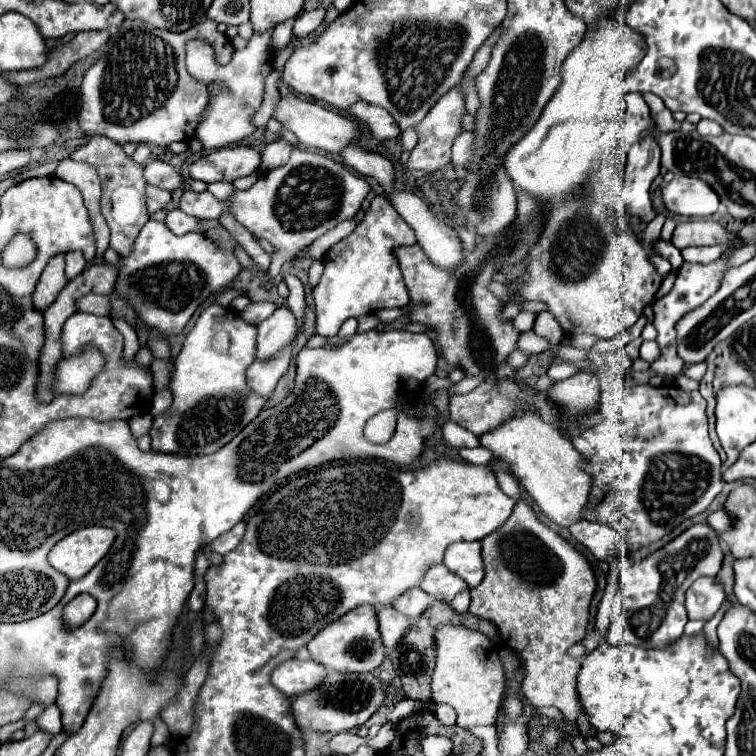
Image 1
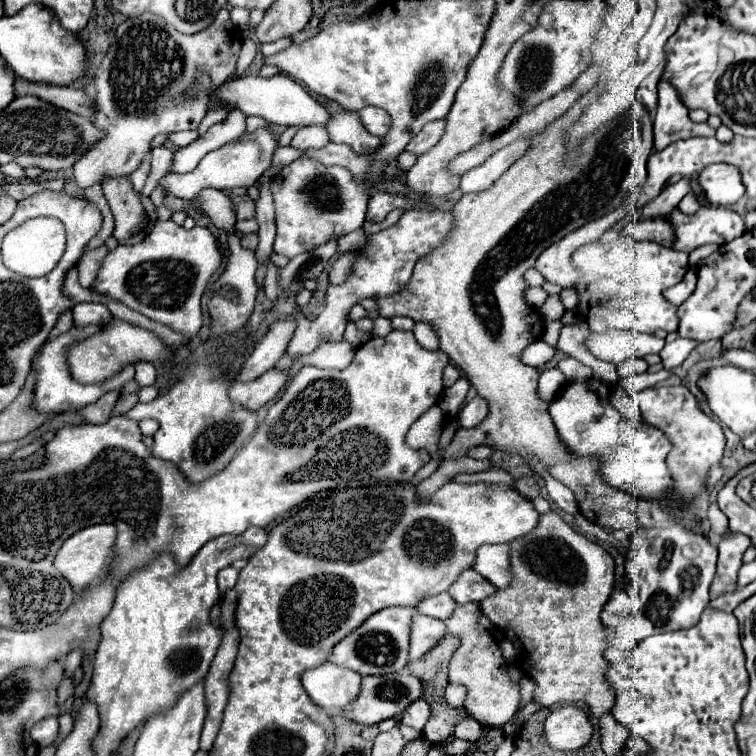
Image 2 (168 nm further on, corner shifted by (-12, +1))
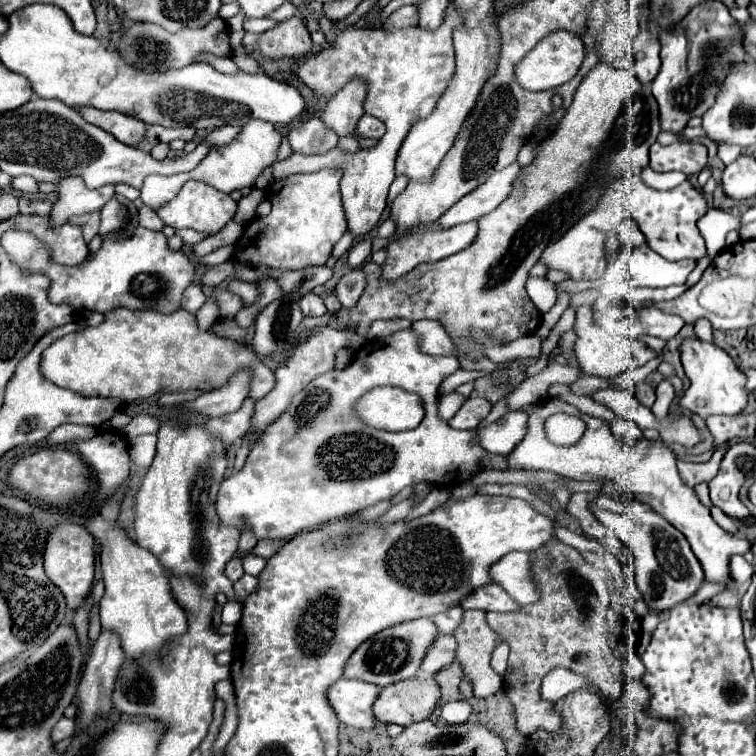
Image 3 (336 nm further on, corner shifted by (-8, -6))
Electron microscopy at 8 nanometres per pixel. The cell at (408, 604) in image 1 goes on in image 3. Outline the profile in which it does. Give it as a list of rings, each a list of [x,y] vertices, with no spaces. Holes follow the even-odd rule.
[[[456,605],[456,607],[452,607],[452,609],[446,609],[446,611],[438,613],[438,615],[434,615],[432,621],[434,621],[436,627],[440,629],[440,633],[448,633],[448,635],[452,635],[454,629],[460,625],[462,613],[464,613],[462,607]]]

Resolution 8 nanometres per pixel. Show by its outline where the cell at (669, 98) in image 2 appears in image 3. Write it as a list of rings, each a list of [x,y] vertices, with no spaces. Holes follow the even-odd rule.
[[[706,1],[696,5],[674,31],[660,31],[662,67],[652,83],[652,95],[660,107],[662,131],[682,135],[686,123],[692,117],[702,117],[714,103],[716,85],[728,73],[728,63],[746,59],[744,49],[736,43],[736,27],[732,25],[734,19],[730,17],[726,5],[720,1]]]

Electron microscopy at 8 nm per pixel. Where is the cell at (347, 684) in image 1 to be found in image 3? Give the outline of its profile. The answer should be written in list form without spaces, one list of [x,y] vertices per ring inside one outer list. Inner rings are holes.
[[[406,679],[382,687],[372,711],[378,723],[408,725],[432,715],[440,699],[440,687],[434,679]]]

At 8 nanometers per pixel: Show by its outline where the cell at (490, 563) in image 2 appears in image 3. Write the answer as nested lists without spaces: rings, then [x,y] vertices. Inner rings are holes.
[[[522,551],[508,553],[500,561],[490,565],[488,573],[516,603],[528,605],[538,599],[538,589],[530,577],[528,553]]]

